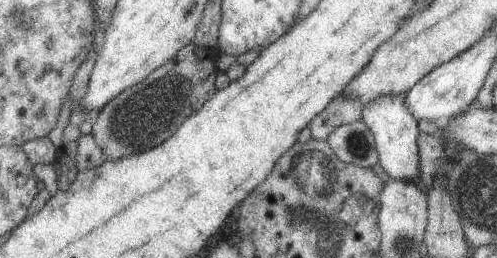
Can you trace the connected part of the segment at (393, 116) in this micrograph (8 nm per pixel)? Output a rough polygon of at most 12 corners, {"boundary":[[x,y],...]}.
{"boundary":[[405,93],[361,106],[390,180],[419,181],[417,119]]}

